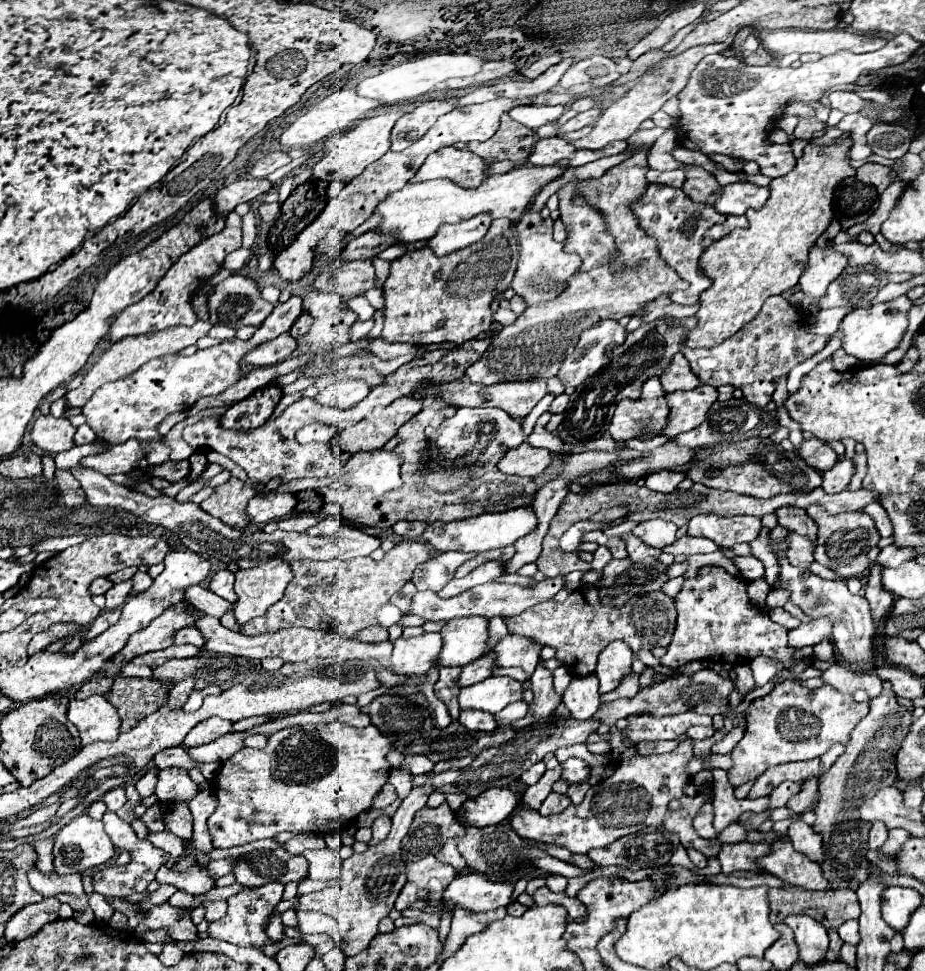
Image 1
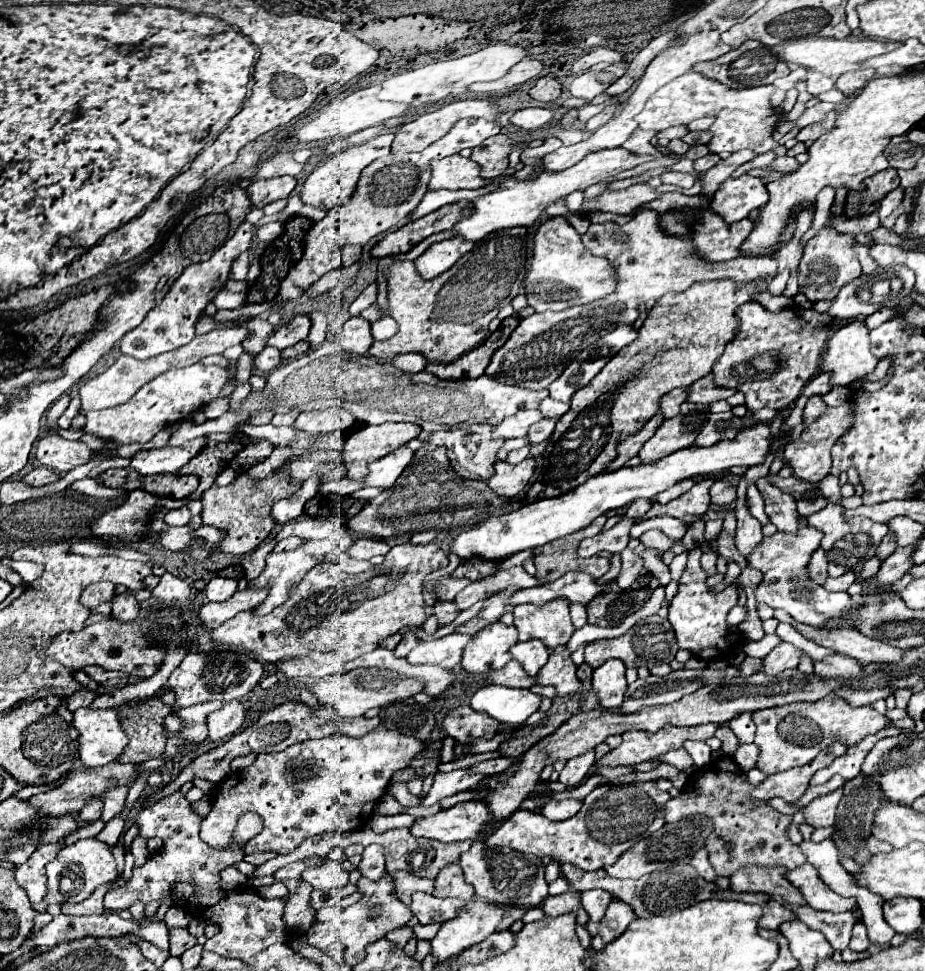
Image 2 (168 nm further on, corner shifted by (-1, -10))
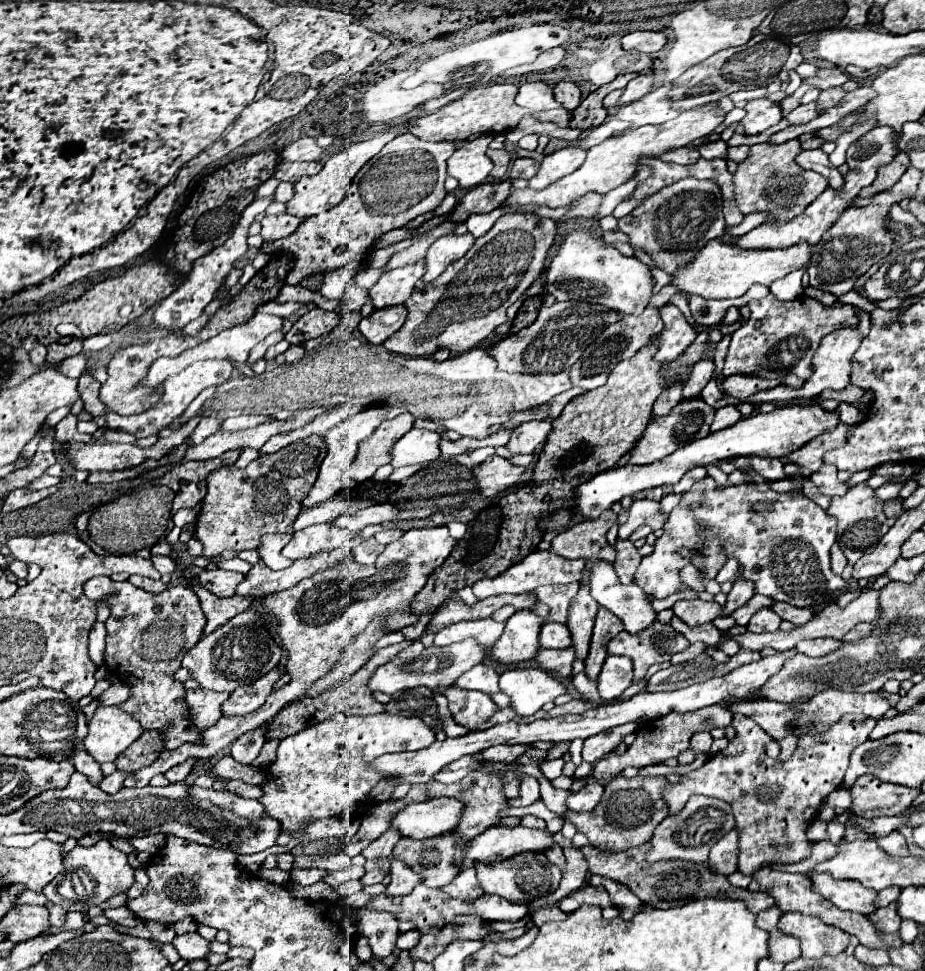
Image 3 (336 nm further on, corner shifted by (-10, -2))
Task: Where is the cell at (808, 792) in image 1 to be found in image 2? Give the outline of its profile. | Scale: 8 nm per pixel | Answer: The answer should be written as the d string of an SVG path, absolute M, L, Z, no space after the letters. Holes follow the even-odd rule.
M836 789L828 795L820 795L814 801L810 801L802 809L802 815L804 815L806 823L812 825L812 827L832 825L834 823L834 811L836 811L836 805L838 805L840 797L842 797L842 789Z

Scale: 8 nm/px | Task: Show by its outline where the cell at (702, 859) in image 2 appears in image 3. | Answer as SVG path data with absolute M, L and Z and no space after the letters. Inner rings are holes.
M731 829L713 849L709 861L715 865L719 875L731 875L737 871L737 857L739 857L739 833Z

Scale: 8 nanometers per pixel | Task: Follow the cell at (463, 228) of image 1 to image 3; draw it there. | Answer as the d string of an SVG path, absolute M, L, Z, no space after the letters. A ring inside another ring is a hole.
M471 233L449 235L449 237L437 239L425 255L427 273L423 275L423 281L429 283L429 281L437 279L453 261L461 259L473 247L473 243L475 243L475 239Z

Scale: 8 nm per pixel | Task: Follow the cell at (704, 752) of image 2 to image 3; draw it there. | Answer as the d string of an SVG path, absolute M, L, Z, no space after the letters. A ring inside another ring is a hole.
M701 731L701 733L695 733L689 741L689 749L695 751L695 753L709 753L711 749L711 743L713 743L713 737L709 731Z

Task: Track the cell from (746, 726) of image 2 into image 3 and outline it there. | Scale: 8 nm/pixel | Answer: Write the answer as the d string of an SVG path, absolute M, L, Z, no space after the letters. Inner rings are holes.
M735 715L733 727L737 735L729 741L725 751L715 753L703 767L685 773L679 783L669 785L667 791L663 791L669 815L677 815L691 795L723 799L733 807L739 829L741 873L753 875L763 861L799 863L811 853L811 843L805 835L807 829L817 819L823 799L841 787L845 769L849 765L849 755L859 743L869 739L871 729L875 727L875 719L867 719L867 715L843 715L843 719L839 719L835 727L823 731L819 739L805 735L787 761L767 757L765 745L771 739L749 717ZM749 737L753 739L749 741ZM771 841L777 841L779 849L771 849Z

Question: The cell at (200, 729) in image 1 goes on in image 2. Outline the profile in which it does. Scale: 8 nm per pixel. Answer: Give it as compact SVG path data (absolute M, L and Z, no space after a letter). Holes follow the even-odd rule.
M240 701L224 703L220 711L208 715L208 741L222 741L236 735L244 723L246 707Z

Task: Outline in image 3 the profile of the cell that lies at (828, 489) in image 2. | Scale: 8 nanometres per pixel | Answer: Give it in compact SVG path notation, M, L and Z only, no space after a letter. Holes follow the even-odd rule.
M823 465L817 473L813 473L809 477L813 481L813 485L819 487L819 491L823 495L829 495L829 497L835 497L835 495L845 495L847 493L847 485L843 485L839 479L837 479L837 467L835 465Z

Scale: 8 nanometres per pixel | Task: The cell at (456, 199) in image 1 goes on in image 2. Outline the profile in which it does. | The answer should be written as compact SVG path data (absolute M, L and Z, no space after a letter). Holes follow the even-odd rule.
M618 147L618 149L604 149L598 153L590 153L586 155L582 161L578 161L574 167L568 167L564 171L542 171L538 177L528 177L528 179L506 179L496 191L490 191L482 197L476 197L470 201L468 207L462 209L460 219L454 223L454 227L450 229L456 237L464 237L470 241L480 241L486 235L494 233L494 231L502 231L502 229L510 229L510 227L532 227L542 211L546 209L548 203L566 197L568 193L576 191L576 189L586 189L598 181L604 181L608 177L614 177L626 169L632 169L644 161L652 161L650 155L632 155L630 151Z

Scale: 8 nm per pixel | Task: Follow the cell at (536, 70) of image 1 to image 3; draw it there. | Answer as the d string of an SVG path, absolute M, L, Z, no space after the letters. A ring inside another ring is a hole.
M559 81L559 83L555 85L553 93L555 93L555 99L557 99L569 113L573 113L573 111L579 107L579 103L581 103L581 91L579 91L579 87L577 87L573 81Z

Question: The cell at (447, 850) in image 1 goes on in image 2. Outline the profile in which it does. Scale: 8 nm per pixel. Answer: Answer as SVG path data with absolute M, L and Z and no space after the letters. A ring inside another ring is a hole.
M452 863L452 865L446 865L442 869L442 873L438 873L434 895L436 897L456 897L456 899L470 901L474 897L474 887L464 881L460 865Z

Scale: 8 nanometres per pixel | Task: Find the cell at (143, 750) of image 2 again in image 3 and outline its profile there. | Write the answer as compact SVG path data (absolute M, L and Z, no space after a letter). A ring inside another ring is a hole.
M145 731L131 747L127 747L127 751L123 751L123 755L115 759L115 765L119 771L133 773L137 769L151 765L161 751L163 751L163 737L157 731Z

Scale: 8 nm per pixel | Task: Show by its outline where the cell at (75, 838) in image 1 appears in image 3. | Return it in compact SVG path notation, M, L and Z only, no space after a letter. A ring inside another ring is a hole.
M99 839L93 847L75 847L73 851L69 851L63 859L63 873L57 875L45 889L43 889L43 895L47 897L47 901L51 901L53 905L59 905L59 907L65 907L65 911L79 911L79 913L87 913L93 905L101 905L103 901L119 895L119 893L125 893L133 883L135 883L135 869L129 865L127 861L127 855L117 851L115 847L111 847L111 843L107 839ZM63 883L71 883L71 889L75 891L77 899L65 899L59 895L59 885Z

